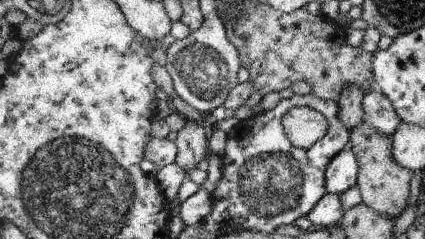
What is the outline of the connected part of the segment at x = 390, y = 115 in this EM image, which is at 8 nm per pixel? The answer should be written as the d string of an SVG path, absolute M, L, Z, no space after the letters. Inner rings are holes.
M377 88L365 93L363 112L365 113L364 119L368 123L390 137L398 129L401 122L392 102Z

